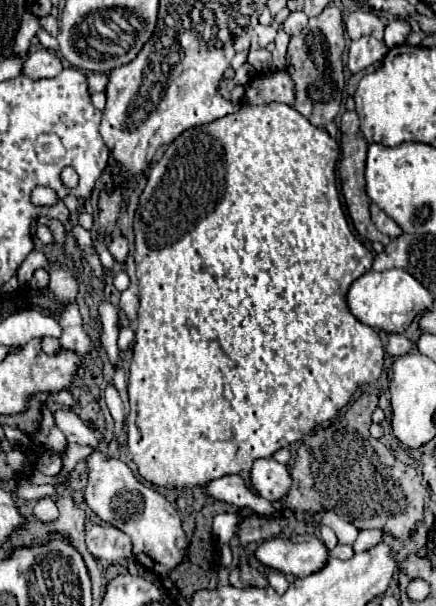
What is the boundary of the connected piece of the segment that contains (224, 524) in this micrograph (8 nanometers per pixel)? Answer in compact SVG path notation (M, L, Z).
M222 513L222 515L214 517L212 531L214 531L220 545L230 543L236 537L240 521L242 521L242 515L238 515L238 513Z

